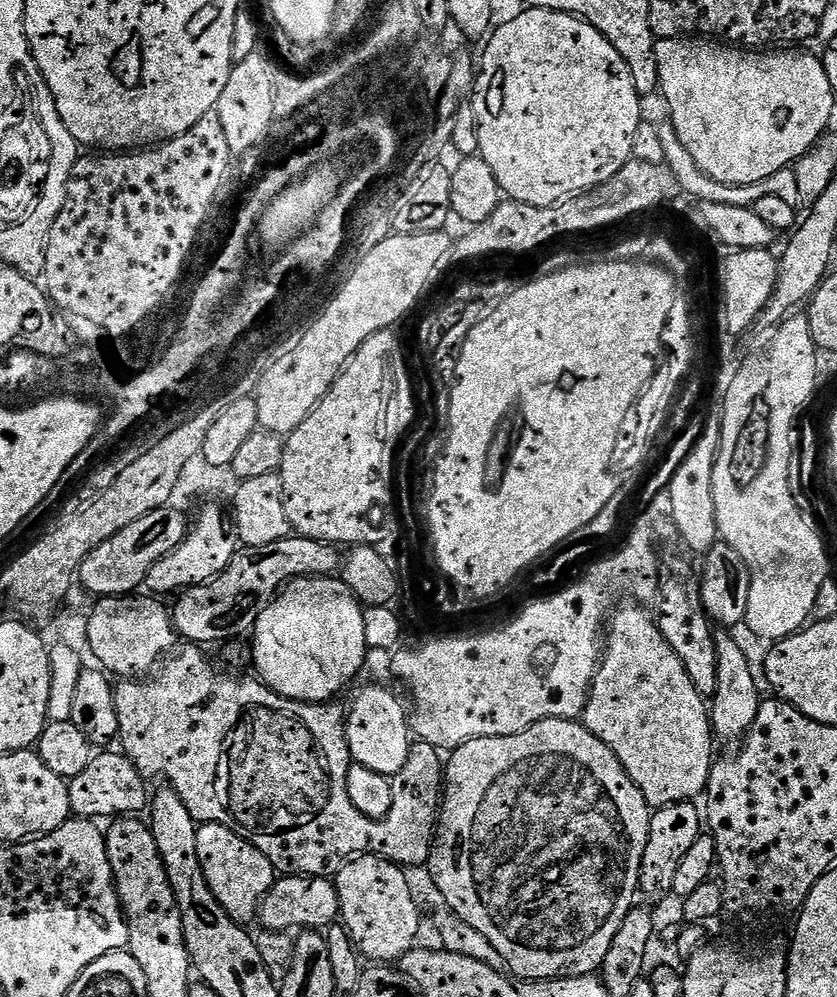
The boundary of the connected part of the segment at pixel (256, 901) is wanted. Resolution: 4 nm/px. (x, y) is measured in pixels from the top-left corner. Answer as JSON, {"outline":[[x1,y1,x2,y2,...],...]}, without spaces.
{"outline":[[202,824,197,827,196,833,198,834,198,862,202,862,202,870,206,874,206,882,210,882,210,890,214,890,214,898,218,898,222,910,226,910,226,914,230,914,230,918,237,924,251,925,251,920,257,919,260,904,276,884,278,879,276,867,272,865,270,858,266,858,266,854,262,854,262,850,258,850,249,840,234,834,234,830,226,826]]}

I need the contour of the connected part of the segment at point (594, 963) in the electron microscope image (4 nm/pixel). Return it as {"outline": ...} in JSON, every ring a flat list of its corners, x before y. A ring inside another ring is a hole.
{"outline":[[543,720,513,736,478,738,477,740,466,742,461,748,455,749,449,756,452,757,447,757,446,767,443,769,442,807,439,810,439,825,435,834,435,844,432,846,431,856,426,865,427,871,432,871,432,880,436,883,436,888,440,891,441,898,448,903,447,911,462,922,474,926,474,930,478,930,478,934,482,934,482,938,486,938,486,942,490,942,490,946,494,946,494,950,498,950,498,954,502,954,507,971,513,977,520,976,516,978,519,978,521,981,565,980,568,976,591,976,599,973,600,968,603,966,603,959,606,958,606,952,609,950,611,942,614,941,614,936,617,934,619,927,622,926,623,919,626,918,628,912,634,907,636,902,634,898,637,899,639,893,642,854,646,850,648,831,652,821,650,805,646,802,642,790,628,777,628,772,622,766,619,758,589,728,585,728,583,723,576,720]]}

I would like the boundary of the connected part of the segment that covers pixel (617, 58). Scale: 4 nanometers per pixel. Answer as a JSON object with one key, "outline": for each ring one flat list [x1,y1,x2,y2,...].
{"outline":[[525,7,524,12,514,22,495,29,487,37,486,43,488,43,488,53,484,56,484,69,479,69,475,77,475,93,470,103,478,122,478,146,480,147,478,155,484,159,486,166,490,166,490,170,494,170,494,178,498,178,500,191,507,199,526,202,530,206,539,208,559,204,570,196,589,192,592,188,613,178,618,170,622,170,629,160,633,159,634,136,642,123,642,117,640,117,642,97,634,86,634,78,630,78,630,66,626,66,622,54,618,54,618,50,610,46,610,42,598,29,578,16,571,16,569,12]]}

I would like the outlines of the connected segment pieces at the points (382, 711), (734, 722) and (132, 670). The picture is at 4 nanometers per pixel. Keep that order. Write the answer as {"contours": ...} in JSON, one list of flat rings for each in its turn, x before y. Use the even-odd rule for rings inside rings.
{"contours":[[[364,688,357,694,352,709,351,706,347,709,346,721,345,734,353,761,389,778,398,775,406,764,407,756,414,743,413,737,410,735,410,716,407,711,404,713,399,698,384,688]],[[728,630,716,632,718,686,710,698,710,719,715,739,725,740,726,743,735,745,743,741,750,726,754,726,754,718,758,718,762,695,760,696,760,688,756,685,756,676,752,673,752,664,748,661,744,648,732,635,733,633]],[[140,595,107,596,97,599,88,624,88,640,98,660,98,666,109,675,116,674,124,680,147,677,178,644,171,611,167,605,153,595]]]}

